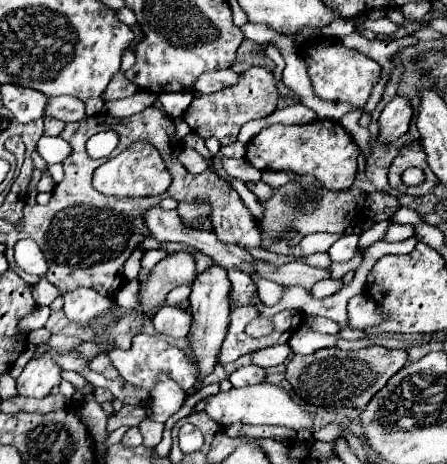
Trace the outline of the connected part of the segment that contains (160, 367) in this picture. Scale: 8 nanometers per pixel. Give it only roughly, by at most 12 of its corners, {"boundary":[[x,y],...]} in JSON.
{"boundary":[[135,335],[131,349],[107,353],[119,375],[151,389],[169,373],[181,389],[197,381],[195,365],[161,337]]}

